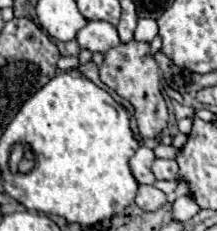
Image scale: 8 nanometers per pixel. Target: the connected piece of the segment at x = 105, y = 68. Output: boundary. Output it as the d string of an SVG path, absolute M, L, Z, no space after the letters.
M120 42L104 54L104 62L100 66L100 80L112 88L118 96L128 100L134 106L134 118L138 122L138 130L146 138L154 138L166 128L168 108L160 94L160 68L156 60L150 56L150 46L144 42Z

